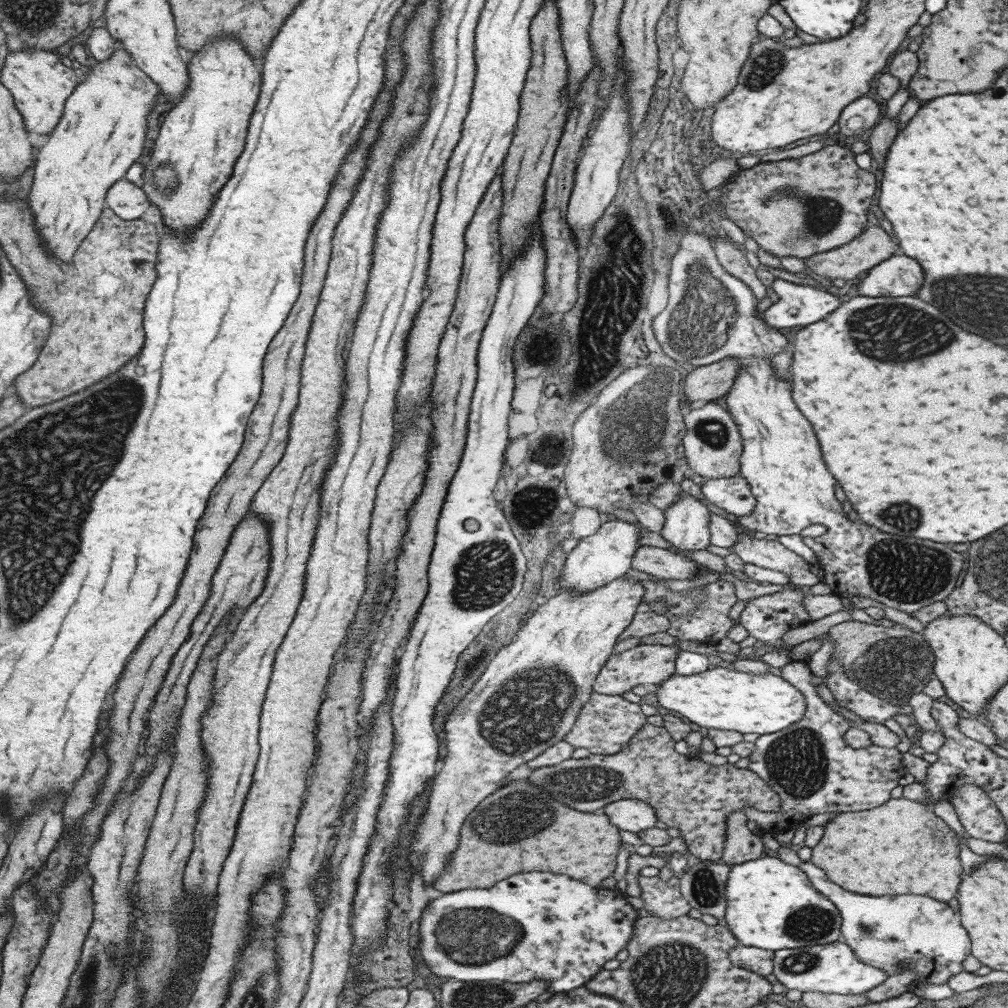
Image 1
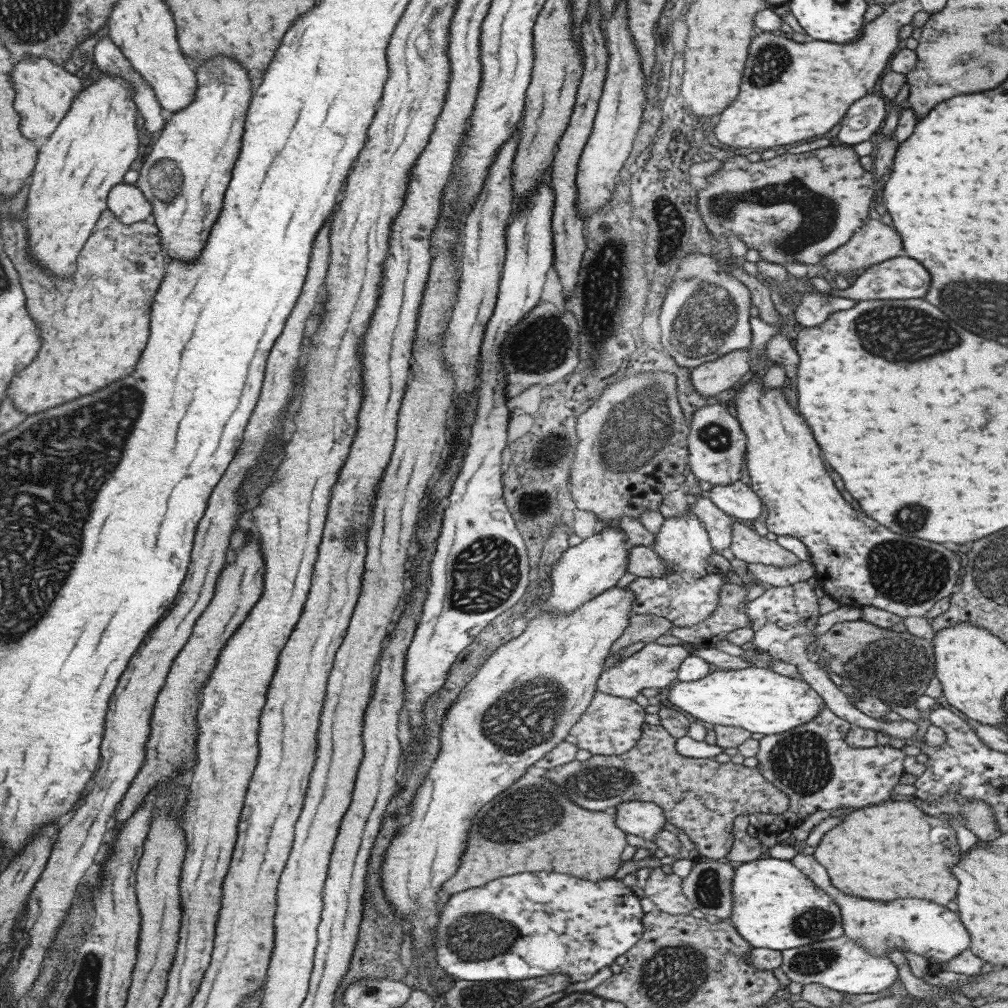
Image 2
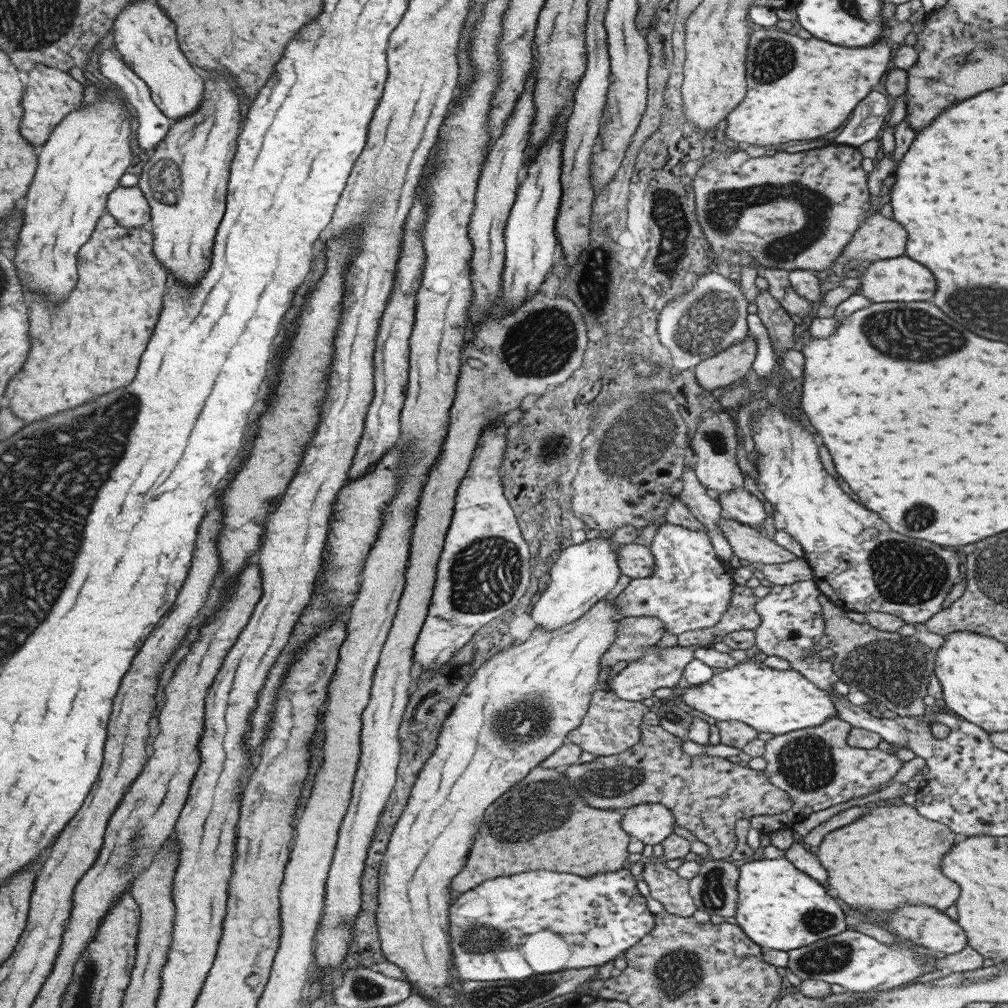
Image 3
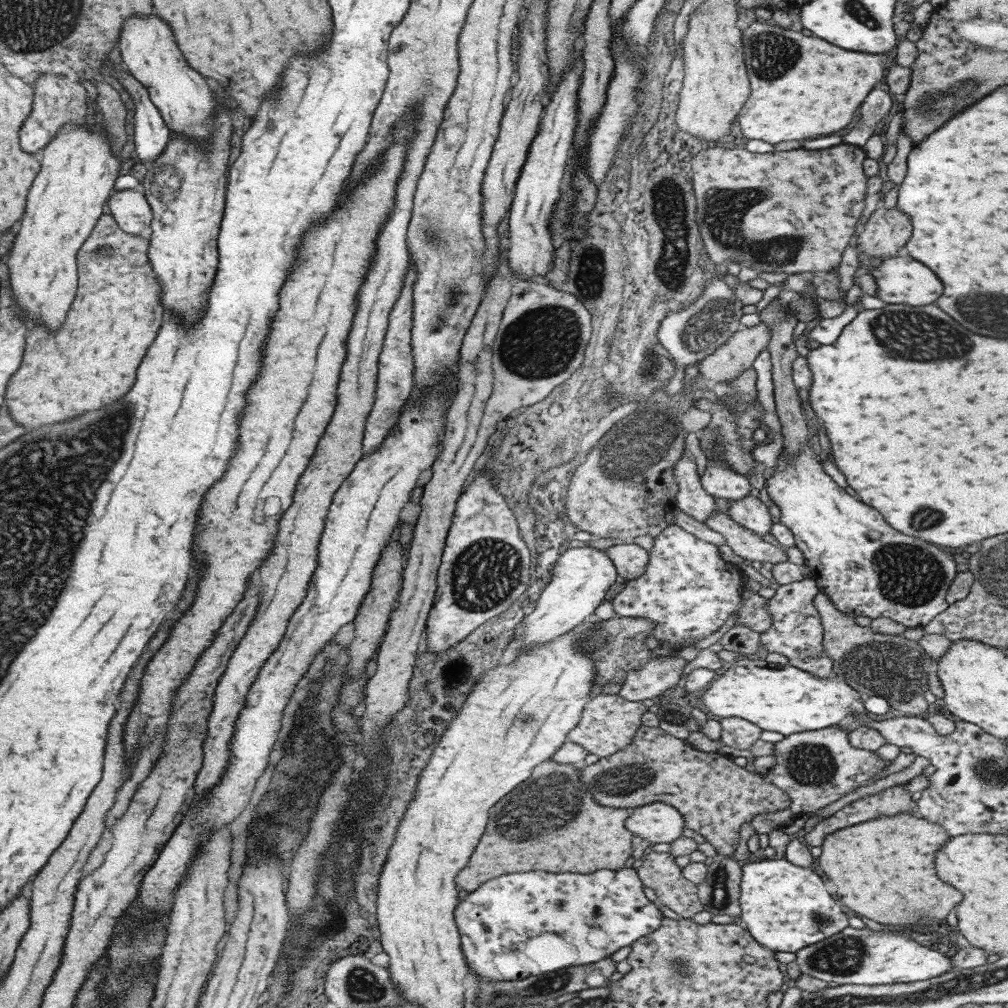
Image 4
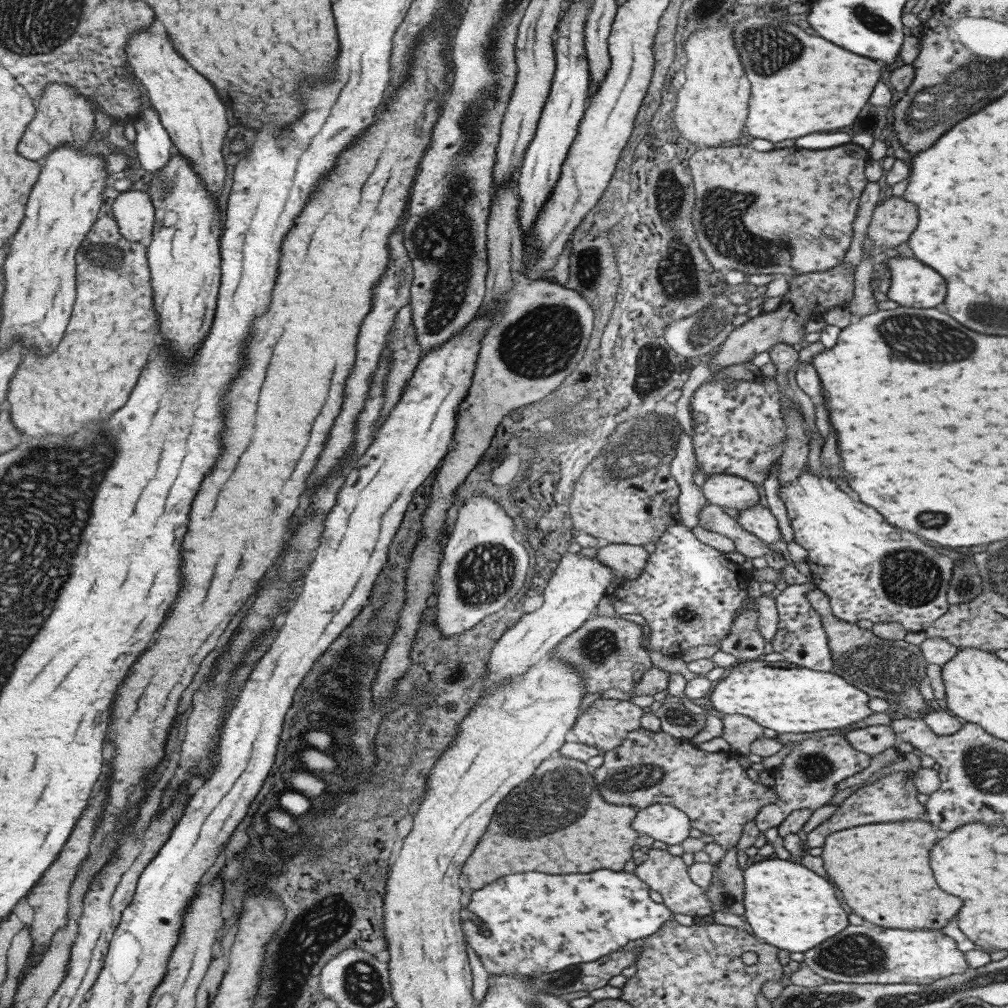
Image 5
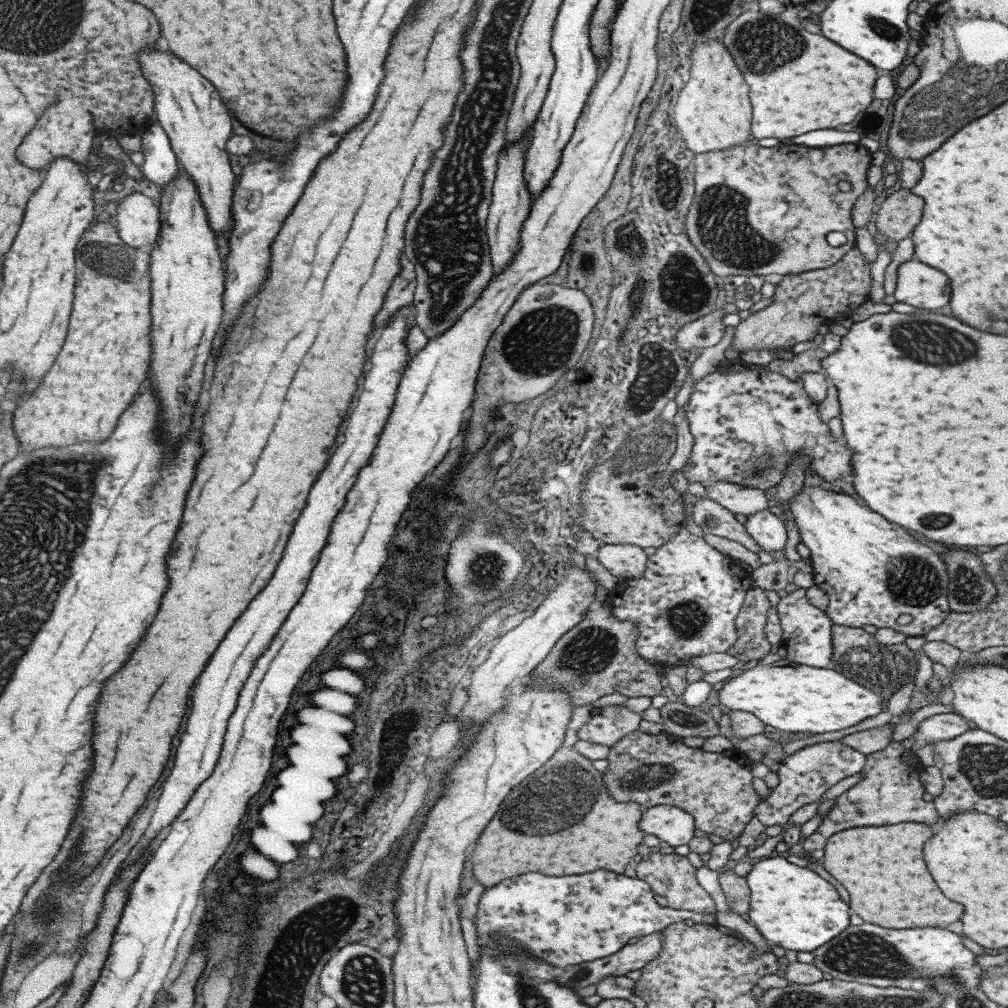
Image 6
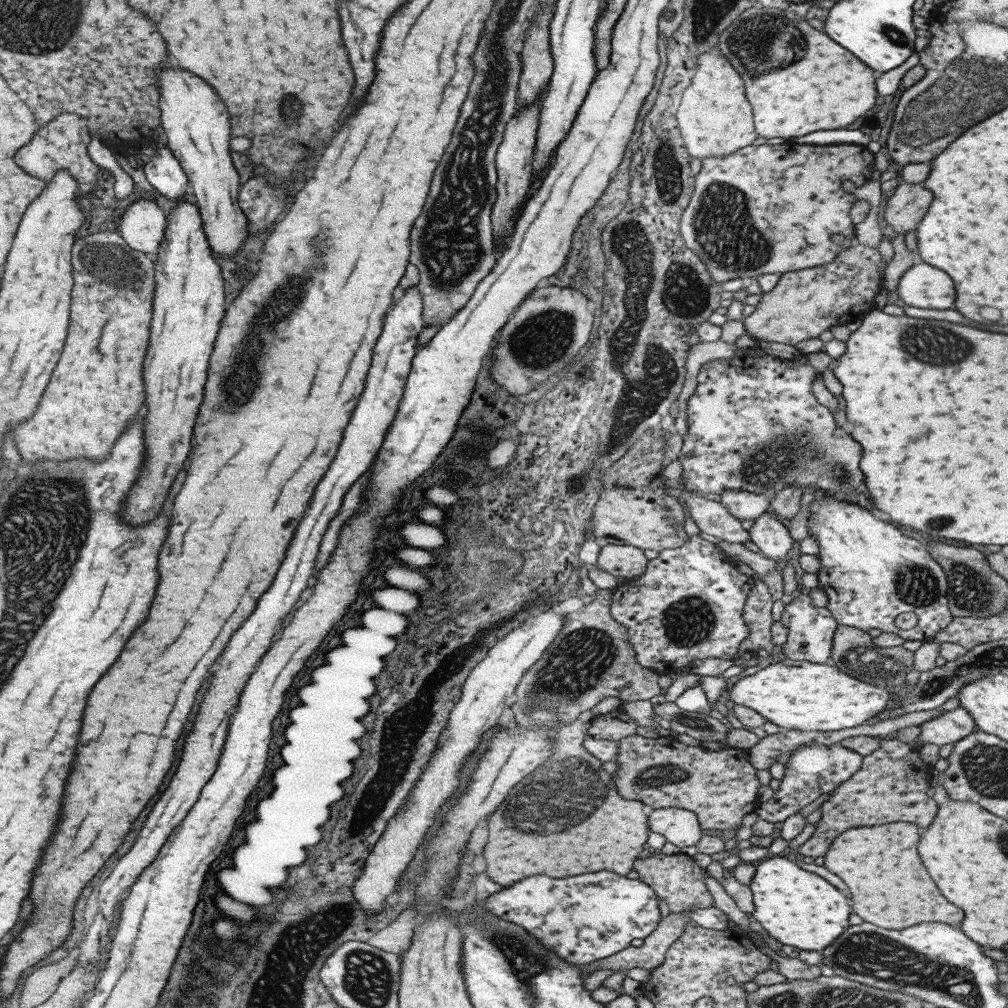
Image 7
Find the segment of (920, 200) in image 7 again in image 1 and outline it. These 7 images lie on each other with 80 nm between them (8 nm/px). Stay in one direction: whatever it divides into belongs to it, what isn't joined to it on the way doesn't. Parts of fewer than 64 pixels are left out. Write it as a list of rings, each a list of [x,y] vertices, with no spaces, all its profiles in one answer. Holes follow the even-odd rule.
[[[869,225],[863,229],[861,234],[858,234],[847,244],[804,258],[804,266],[808,268],[807,270],[812,276],[825,276],[830,280],[834,278],[842,278],[844,281],[853,280],[861,272],[868,271],[882,260],[889,258],[893,254],[900,253],[897,246],[898,244],[895,240],[889,238],[883,229],[879,226]]]

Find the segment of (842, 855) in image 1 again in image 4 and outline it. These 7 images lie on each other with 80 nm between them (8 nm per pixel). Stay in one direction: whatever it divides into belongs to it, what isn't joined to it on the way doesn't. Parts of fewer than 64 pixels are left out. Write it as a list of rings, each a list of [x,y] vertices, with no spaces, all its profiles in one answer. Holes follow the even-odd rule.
[[[915,812],[875,817],[857,826],[845,827],[825,836],[820,846],[821,853],[817,858],[818,865],[825,876],[833,882],[835,892],[841,896],[843,906],[847,906],[849,910],[879,924],[921,926],[913,924],[919,916],[943,920],[951,912],[951,908],[955,908],[961,900],[961,894],[953,890],[949,884],[941,882],[933,868],[935,852],[950,838],[945,831],[938,824],[925,820]]]

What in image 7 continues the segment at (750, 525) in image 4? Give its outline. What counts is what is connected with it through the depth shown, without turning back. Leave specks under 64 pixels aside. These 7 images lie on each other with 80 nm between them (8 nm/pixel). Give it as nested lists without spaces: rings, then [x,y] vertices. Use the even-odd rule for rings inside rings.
[[[763,512],[754,518],[752,526],[748,528],[748,533],[751,542],[759,548],[764,558],[774,560],[788,570],[787,552],[791,550],[793,541],[781,521],[772,514]]]

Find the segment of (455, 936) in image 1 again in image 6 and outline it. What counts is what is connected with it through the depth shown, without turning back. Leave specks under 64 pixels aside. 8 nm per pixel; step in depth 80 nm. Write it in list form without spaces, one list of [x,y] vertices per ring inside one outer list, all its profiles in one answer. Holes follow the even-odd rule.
[[[595,870],[587,874],[573,876],[543,876],[543,874],[521,874],[513,878],[505,878],[481,892],[477,900],[475,913],[476,938],[486,950],[492,950],[494,934],[502,934],[520,944],[534,958],[548,962],[555,969],[565,966],[589,962],[609,956],[627,944],[629,938],[641,938],[667,925],[691,919],[694,924],[716,924],[715,912],[697,914],[696,912],[673,910],[667,906],[661,907],[653,900],[654,893],[650,886],[636,877],[623,874],[613,874],[609,870]]]

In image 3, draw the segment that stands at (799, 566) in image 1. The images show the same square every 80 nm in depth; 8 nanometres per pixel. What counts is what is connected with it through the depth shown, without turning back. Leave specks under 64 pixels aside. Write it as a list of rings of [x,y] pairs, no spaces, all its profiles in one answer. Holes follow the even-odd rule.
[[[723,516],[718,529],[729,543],[731,553],[740,560],[747,560],[756,566],[782,564],[796,557],[777,545],[775,541],[762,536],[757,529]]]

